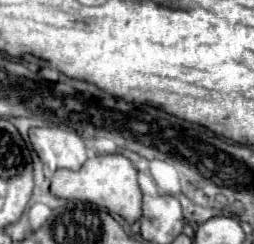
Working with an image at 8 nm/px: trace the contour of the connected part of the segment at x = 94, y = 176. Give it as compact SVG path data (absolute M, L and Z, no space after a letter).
M100 154L84 162L80 170L56 170L50 178L50 192L56 198L80 200L96 204L110 214L122 216L128 224L134 224L142 216L142 192L136 180L136 168L122 154Z

